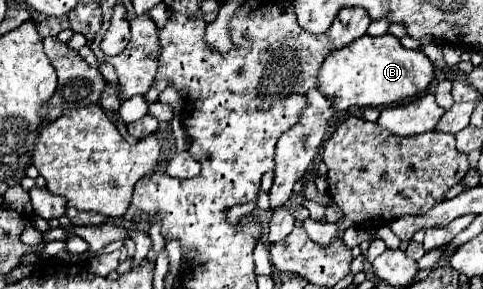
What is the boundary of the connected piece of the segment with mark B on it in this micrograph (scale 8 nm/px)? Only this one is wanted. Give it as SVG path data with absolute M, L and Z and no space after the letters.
M365 34L355 40L355 44L347 44L325 58L319 72L319 92L333 98L333 106L337 110L345 110L349 106L393 106L425 94L433 76L433 64L423 52L405 50L391 34L377 38Z

